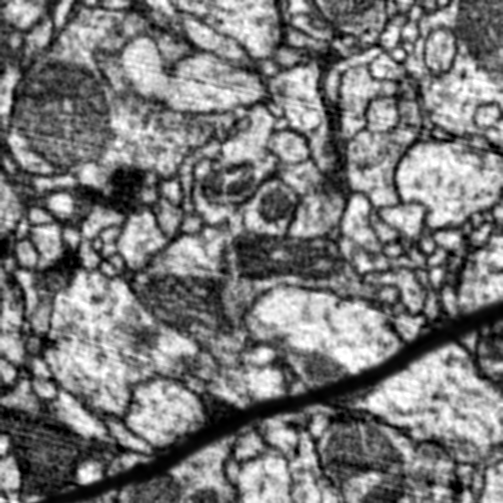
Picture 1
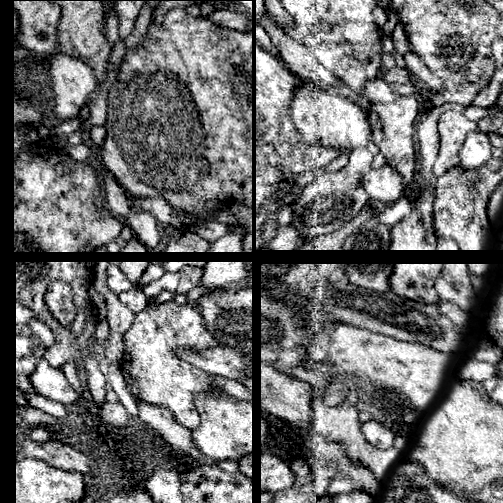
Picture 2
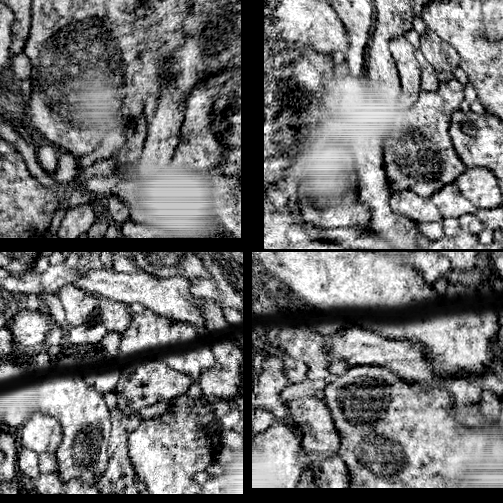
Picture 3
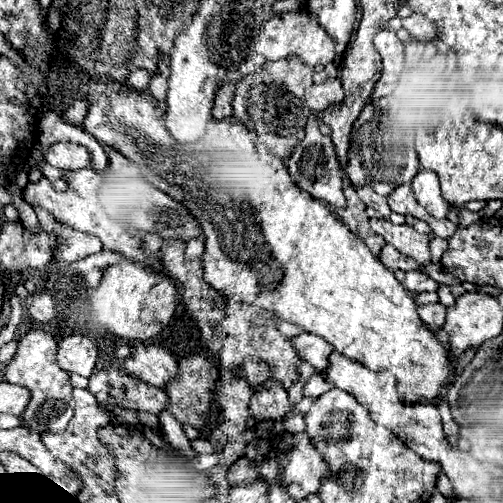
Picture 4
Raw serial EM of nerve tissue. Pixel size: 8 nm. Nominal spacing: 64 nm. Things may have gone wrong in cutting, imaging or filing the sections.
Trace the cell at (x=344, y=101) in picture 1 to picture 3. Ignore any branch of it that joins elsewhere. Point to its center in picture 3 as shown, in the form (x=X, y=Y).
(x=403, y=55)

